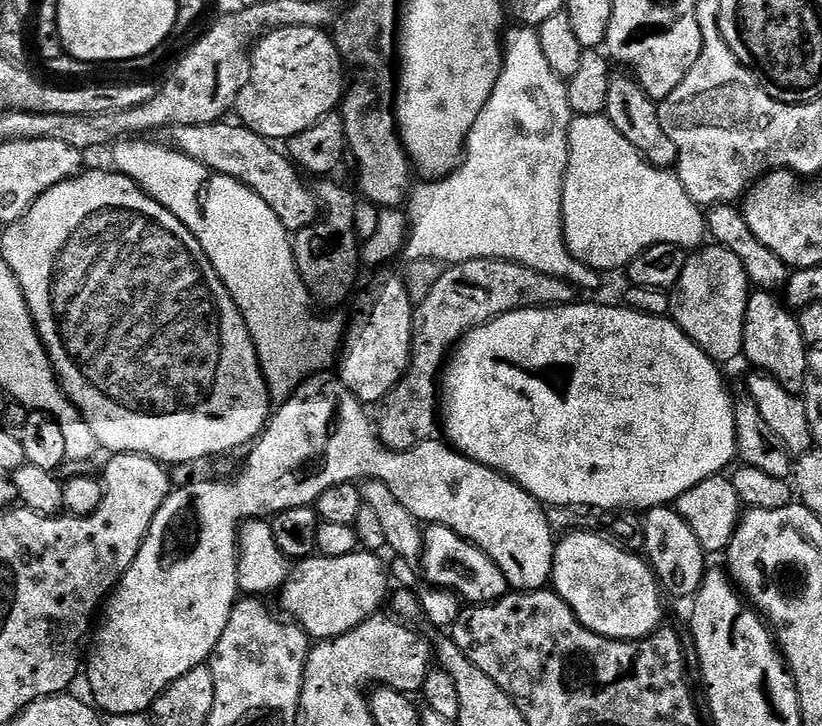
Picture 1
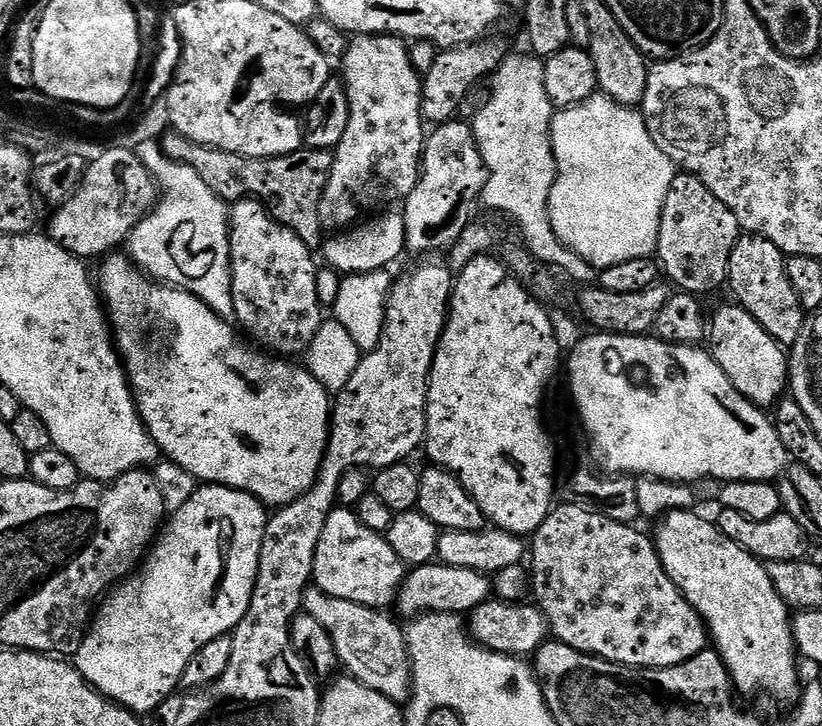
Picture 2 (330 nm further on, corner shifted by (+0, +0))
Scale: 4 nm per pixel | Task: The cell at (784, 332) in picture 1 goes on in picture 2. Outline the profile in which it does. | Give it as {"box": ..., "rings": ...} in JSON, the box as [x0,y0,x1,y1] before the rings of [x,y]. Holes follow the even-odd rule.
{"box":[727,235,806,346],"rings":[[[741,235],[730,254],[730,270],[727,287],[732,288],[735,303],[754,314],[758,326],[770,334],[779,344],[791,346],[802,334],[802,326],[806,313],[802,302],[798,302],[798,294],[794,294],[794,286],[790,286],[790,278],[786,278],[785,255],[774,242],[761,236]]]}

